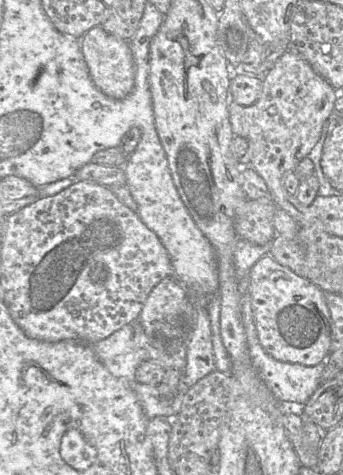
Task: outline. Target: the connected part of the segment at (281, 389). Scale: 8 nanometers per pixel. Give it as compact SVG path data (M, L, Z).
M249 275L239 279L238 290L241 295L240 310L245 329L247 346L252 365L261 379L282 405L285 402L305 404L321 384L321 376L326 365L326 360L315 366L278 361L270 356L261 346L252 312L251 297L249 293Z

